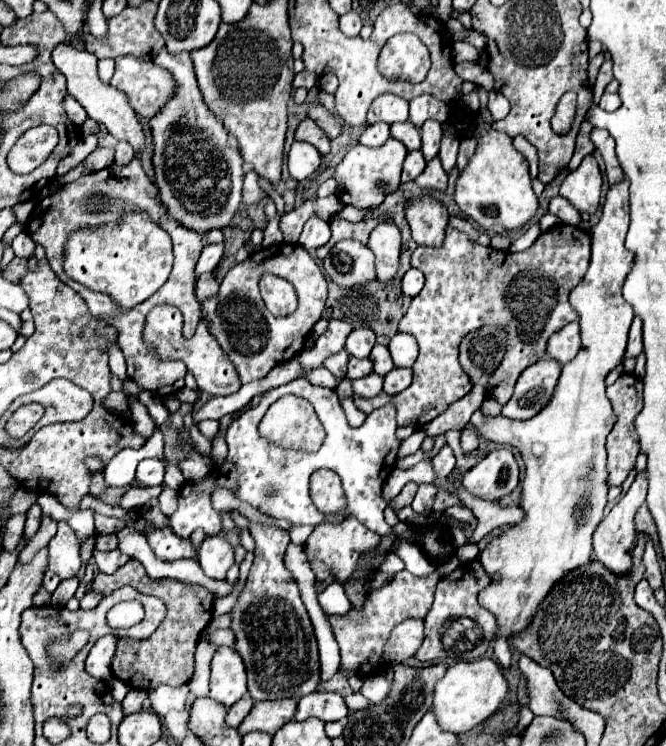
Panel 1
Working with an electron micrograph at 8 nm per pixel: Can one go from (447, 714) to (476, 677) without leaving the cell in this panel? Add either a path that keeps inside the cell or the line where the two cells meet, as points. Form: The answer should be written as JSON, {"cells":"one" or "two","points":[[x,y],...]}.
{"cells":"one","points":[[464,700]]}

